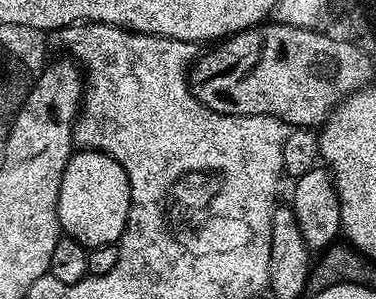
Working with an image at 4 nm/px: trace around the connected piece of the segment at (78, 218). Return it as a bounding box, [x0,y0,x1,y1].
[57,148,132,248]

